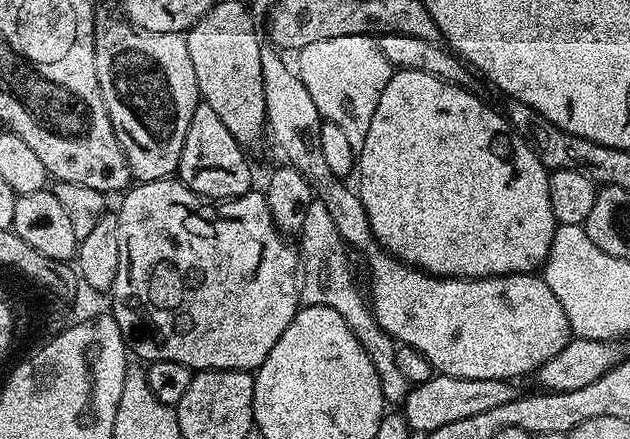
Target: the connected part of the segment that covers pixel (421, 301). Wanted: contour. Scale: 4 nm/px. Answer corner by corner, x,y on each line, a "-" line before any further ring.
329,175
323,176
322,182
317,182
316,197
326,208
326,213
330,216
329,224
340,231
343,242
351,250
359,249
360,252
366,253
366,269
370,272
370,297
368,293
368,304
378,320
378,326
382,328
395,342
407,345
410,349
422,353
422,357
431,365
431,370
437,371
444,377
463,377
464,379
518,379
514,377
522,377
525,373
533,374
544,363
548,363
548,359
552,359
552,355
559,354
564,351
564,347
572,340
570,332
570,324
564,315
564,307
560,307
560,299
556,299
556,295
552,295
552,287
548,287
548,283
541,276
533,273
511,273
509,277
475,277
467,279
465,277
433,277
432,274
426,273
423,269
413,269
411,265
405,265
403,261
397,261
391,253
386,252
381,245
374,239
374,232
370,230
368,223
368,215
364,211
364,203
358,197
357,192
353,188
346,186
345,180

